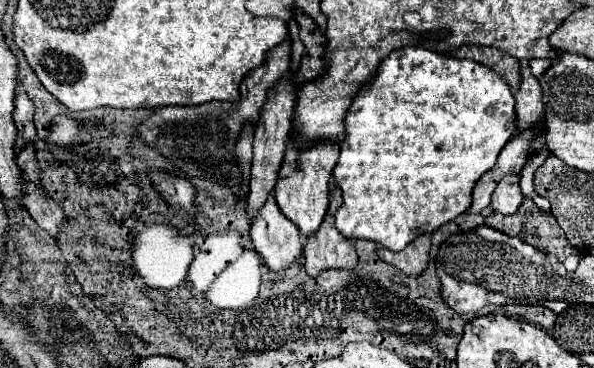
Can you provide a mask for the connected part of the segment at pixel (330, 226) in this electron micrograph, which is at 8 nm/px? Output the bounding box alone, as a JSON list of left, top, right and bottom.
[304,187,358,277]

